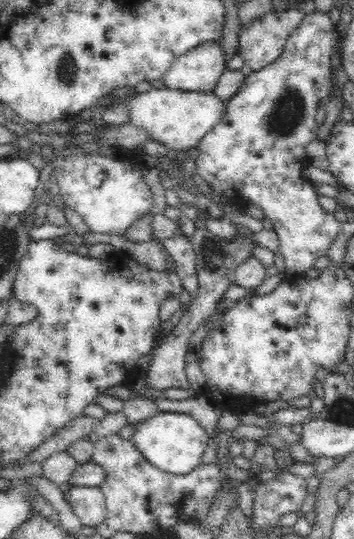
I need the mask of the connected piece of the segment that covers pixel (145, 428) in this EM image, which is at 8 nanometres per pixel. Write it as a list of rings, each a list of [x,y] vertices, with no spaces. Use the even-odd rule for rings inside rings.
[[[159,412],[155,417],[136,424],[132,442],[136,444],[138,452],[160,471],[184,475],[194,471],[201,464],[210,438],[194,417],[186,413]]]

